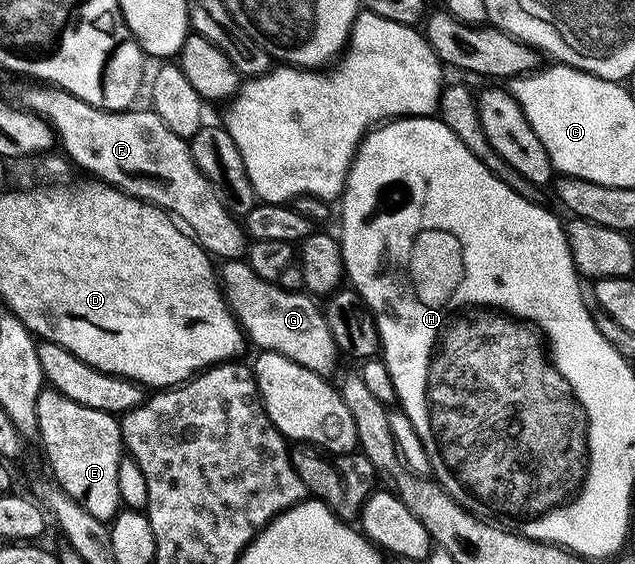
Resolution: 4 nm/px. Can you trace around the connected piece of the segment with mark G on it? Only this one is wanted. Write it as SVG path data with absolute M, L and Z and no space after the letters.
M230 260L221 267L220 281L222 293L226 295L226 302L230 305L230 311L245 332L249 343L259 346L259 351L267 354L279 354L296 364L300 368L308 368L308 372L316 372L321 378L333 379L333 374L338 370L338 364L342 360L342 353L332 336L332 328L328 328L328 320L321 305L317 306L315 299L309 293L296 293L285 291L277 282L260 280L256 272L252 272L249 261Z

